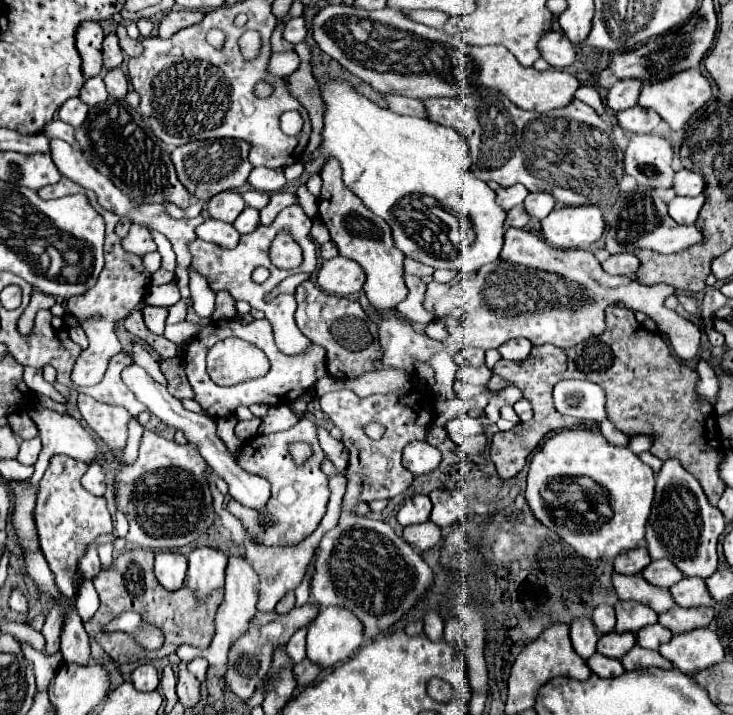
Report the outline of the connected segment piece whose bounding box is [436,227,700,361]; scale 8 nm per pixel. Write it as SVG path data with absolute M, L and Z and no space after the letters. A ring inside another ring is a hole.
M508 227L498 261L452 285L450 291L438 299L436 317L446 323L450 333L444 341L450 357L462 347L488 351L520 337L528 339L534 347L550 343L568 349L582 339L600 335L606 327L606 307L620 303L632 311L646 313L658 331L670 339L678 357L684 361L700 361L700 329L676 311L664 307L664 299L672 293L674 289L668 285L648 287L632 277L608 275L590 251L562 251L526 229Z

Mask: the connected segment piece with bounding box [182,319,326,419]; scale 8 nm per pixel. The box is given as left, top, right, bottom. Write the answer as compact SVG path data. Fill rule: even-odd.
M266 319L260 321L252 321L248 325L242 325L240 321L212 321L208 323L200 335L196 335L190 345L184 349L182 359L186 365L186 377L192 385L192 389L196 391L196 401L202 405L202 409L210 415L210 417L230 417L234 415L236 407L240 405L252 405L252 403L264 403L264 405L278 405L278 403L292 403L300 397L300 393L306 393L308 389L312 389L312 385L318 381L318 377L314 375L314 367L318 361L322 361L326 357L326 351L320 345L314 345L308 353L304 355L296 355L296 357L286 357L284 353L278 351L276 343L274 343L274 333L272 333L272 325ZM226 337L242 337L244 341L256 345L258 349L262 349L270 361L270 371L264 377L258 379L250 379L244 383L238 383L234 387L220 387L216 383L212 383L212 379L208 377L206 369L204 369L204 359L208 349L216 343L222 341Z

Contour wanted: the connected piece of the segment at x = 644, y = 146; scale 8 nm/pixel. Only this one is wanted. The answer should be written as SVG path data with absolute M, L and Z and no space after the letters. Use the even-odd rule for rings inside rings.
M632 135L624 151L624 173L640 185L670 189L674 183L672 169L674 149L668 139L658 135Z

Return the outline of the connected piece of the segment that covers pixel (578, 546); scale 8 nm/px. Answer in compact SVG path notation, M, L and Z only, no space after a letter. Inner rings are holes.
M564 429L548 437L534 453L528 471L526 501L534 517L556 531L582 557L612 561L620 553L638 547L644 539L644 525L654 501L654 471L628 447L608 443L598 429ZM578 475L594 479L604 491L580 491L578 501L544 499L554 477Z

